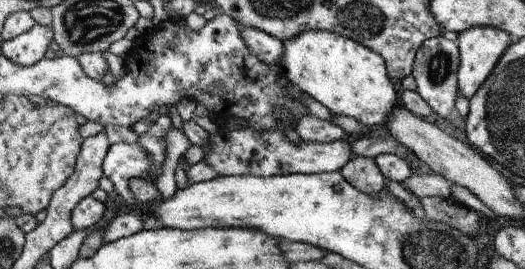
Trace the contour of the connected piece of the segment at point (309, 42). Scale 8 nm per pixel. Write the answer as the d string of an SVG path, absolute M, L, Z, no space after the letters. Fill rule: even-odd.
M308 30L283 41L279 66L282 68L282 75L290 84L325 105L331 113L353 117L368 128L385 125L386 118L396 106L395 81L390 79L382 56L339 33L328 30Z

